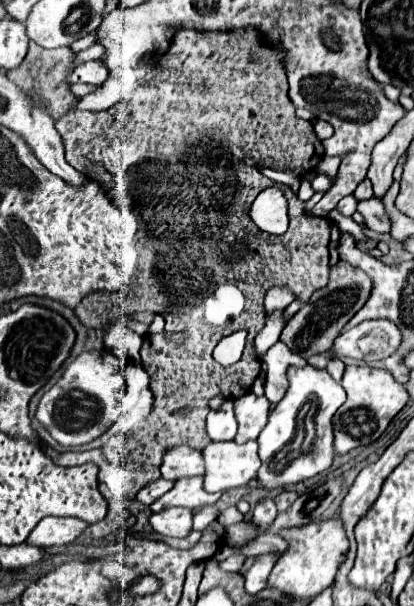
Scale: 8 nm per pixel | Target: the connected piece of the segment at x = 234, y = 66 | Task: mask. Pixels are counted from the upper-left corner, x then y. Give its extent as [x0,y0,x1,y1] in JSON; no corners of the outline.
[56,28,334,498]

